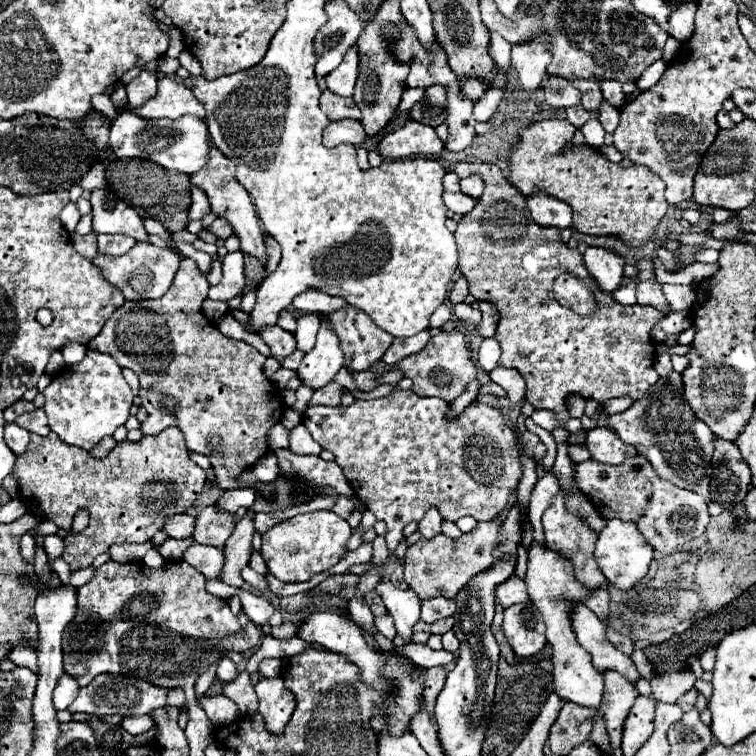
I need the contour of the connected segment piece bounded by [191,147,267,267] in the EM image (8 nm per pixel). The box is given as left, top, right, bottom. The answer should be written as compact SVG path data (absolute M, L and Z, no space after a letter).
M211 147L209 163L199 173L195 173L191 177L191 183L201 187L207 193L207 197L211 201L211 209L219 217L225 217L233 225L233 231L241 241L241 251L247 253L247 255L253 255L255 259L261 259L261 265L265 267L267 265L267 253L265 253L265 241L263 241L263 235L261 235L261 229L259 229L259 219L257 219L257 213L255 213L255 205L251 205L249 193L237 181L235 165L225 155L221 155L219 149Z

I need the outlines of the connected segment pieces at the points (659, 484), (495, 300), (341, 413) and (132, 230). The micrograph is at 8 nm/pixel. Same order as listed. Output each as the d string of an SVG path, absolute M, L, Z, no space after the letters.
M635 455L625 459L621 465L605 465L599 461L585 461L575 465L577 485L585 497L593 503L603 519L633 521L637 529L645 535L647 543L661 555L671 555L679 551L685 543L699 537L707 523L709 511L701 495L679 489L673 483L657 477L645 457Z
M457 163L455 173L459 177L479 175L485 183L485 191L477 205L463 215L455 229L455 241L459 251L459 269L469 283L469 293L475 301L489 301L497 307L501 319L495 331L495 339L501 345L499 367L509 367L519 371L527 383L525 399L535 409L547 409L557 415L559 421L567 421L569 411L565 409L565 397L577 393L583 399L595 399L605 403L611 397L629 395L631 399L641 399L651 385L657 383L659 375L653 369L655 343L651 341L653 325L663 319L663 313L653 307L643 305L619 305L611 293L603 293L597 283L591 279L593 297L597 301L597 311L583 317L575 311L563 307L553 297L553 281L561 273L573 273L585 283L585 263L583 255L569 249L561 241L561 231L555 227L541 227L533 221L525 197L503 177L501 169L491 163Z
M395 387L387 397L367 401L357 399L345 409L313 405L303 413L303 425L323 449L337 457L337 465L343 469L353 493L361 499L365 509L385 521L385 543L389 555L395 553L403 527L411 521L421 521L429 507L437 507L445 521L457 521L463 515L471 515L475 521L491 521L505 509L509 493L521 479L520 449L535 457L535 461L547 453L547 447L537 435L528 430L522 433L511 431L499 409L487 403L473 401L457 417L447 417L447 413L449 403L433 397L419 397L412 390L399 387Z
M109 187L95 189L89 201L95 233L123 233L131 235L137 241L147 241L143 219L135 213L133 207L129 207L115 193L111 193Z

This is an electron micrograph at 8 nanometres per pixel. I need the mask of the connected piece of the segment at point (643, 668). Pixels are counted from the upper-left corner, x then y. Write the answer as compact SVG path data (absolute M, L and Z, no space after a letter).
M635 649L635 651L633 651L633 655L631 655L631 659L633 659L633 663L635 663L635 667L637 667L639 675L643 675L647 681L651 681L655 673L653 673L653 669L651 669L651 665L649 665L649 661L647 661L645 653L643 653L641 649Z

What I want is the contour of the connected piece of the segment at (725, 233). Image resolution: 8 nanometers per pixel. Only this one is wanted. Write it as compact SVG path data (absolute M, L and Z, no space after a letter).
M735 217L729 219L727 223L721 223L721 225L711 223L711 225L709 225L709 231L711 231L711 235L713 235L715 239L729 239L729 237L735 237L737 233L741 233L739 221L737 221Z

